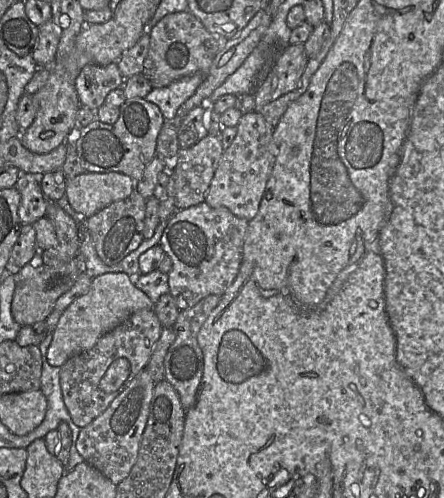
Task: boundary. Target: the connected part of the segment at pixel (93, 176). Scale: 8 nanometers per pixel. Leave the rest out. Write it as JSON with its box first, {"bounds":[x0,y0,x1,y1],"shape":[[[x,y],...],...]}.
{"bounds":[67,172,136,217],"shape":[[[85,172],[67,181],[69,204],[83,217],[90,217],[113,202],[126,199],[136,182],[119,172]]]}

